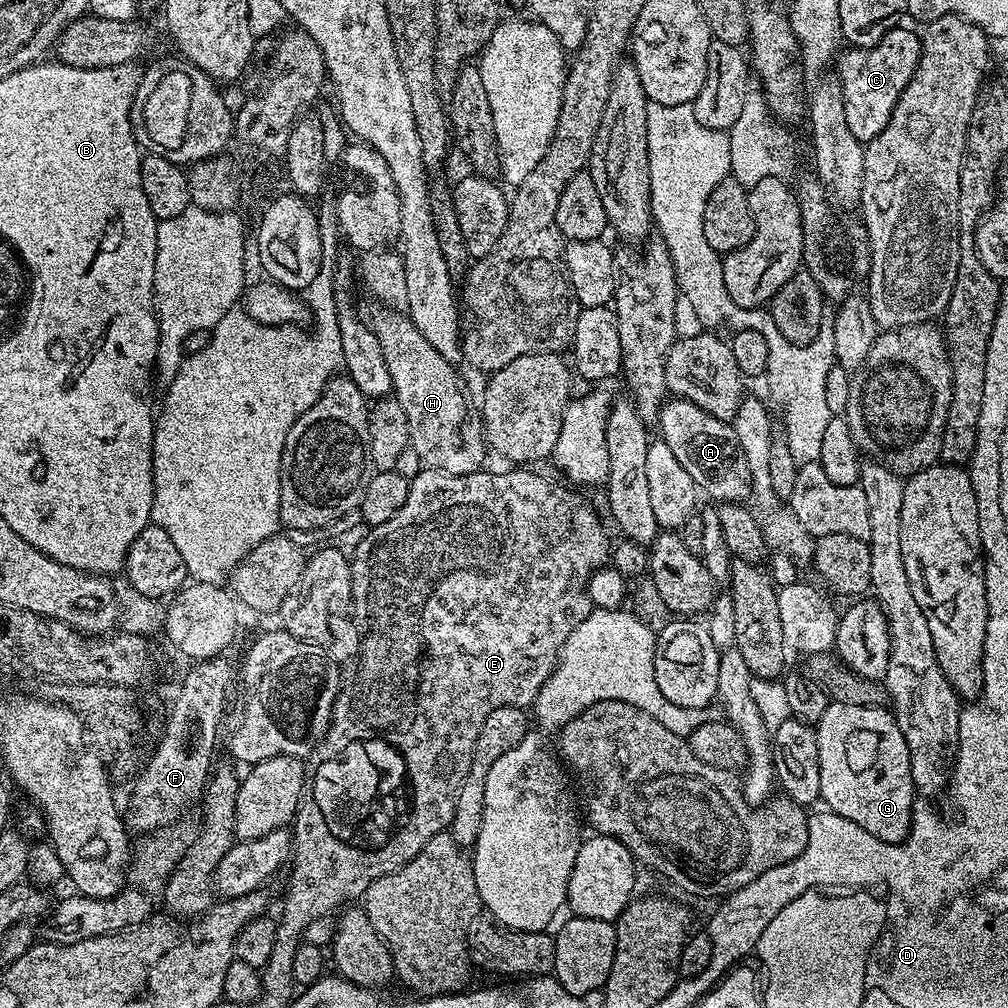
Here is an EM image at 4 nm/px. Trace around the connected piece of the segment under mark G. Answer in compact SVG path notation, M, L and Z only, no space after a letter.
M832 702L815 729L822 774L820 800L828 803L825 804L827 811L862 826L862 830L874 834L876 840L887 844L907 841L912 830L912 809L918 793L910 774L910 750L906 746L906 738L902 738L902 730L898 730L896 717L884 706L850 706Z

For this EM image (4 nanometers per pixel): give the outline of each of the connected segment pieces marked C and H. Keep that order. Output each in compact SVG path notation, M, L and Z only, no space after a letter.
M889 27L874 46L849 47L848 52L839 53L840 61L839 56L835 61L835 75L842 86L846 106L846 122L850 122L854 138L861 142L870 141L886 130L886 122L890 122L890 114L894 114L894 106L920 61L921 37L908 28L896 27Z
M374 306L366 314L366 323L372 328L381 342L382 352L385 354L386 367L393 379L392 392L396 400L402 406L408 423L408 439L411 446L418 452L424 468L433 468L439 472L445 472L451 476L465 476L471 472L479 472L485 467L484 452L486 453L486 441L481 421L472 417L472 408L460 389L460 380L456 377L453 361L442 358L426 338L409 320L407 315L395 312L392 308Z

